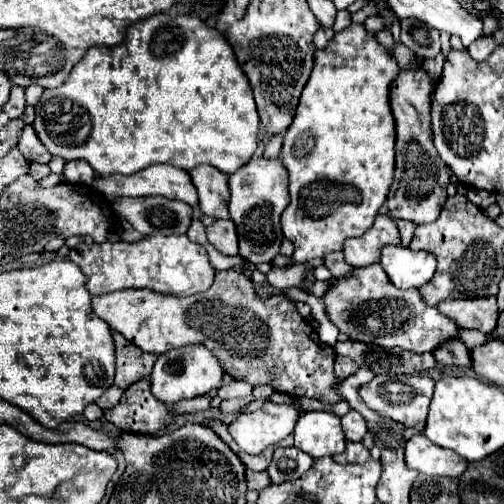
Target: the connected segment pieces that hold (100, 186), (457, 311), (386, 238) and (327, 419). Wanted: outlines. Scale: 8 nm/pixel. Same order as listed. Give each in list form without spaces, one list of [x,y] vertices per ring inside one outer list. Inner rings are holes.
[[[154,164],[152,168],[144,168],[144,172],[136,172],[136,176],[108,176],[108,180],[94,178],[92,186],[110,200],[120,196],[166,196],[190,206],[198,204],[198,194],[188,172],[168,164]]]
[[[472,298],[472,300],[446,300],[438,304],[438,310],[458,322],[460,328],[492,332],[498,322],[496,298]]]
[[[378,214],[374,220],[374,226],[358,238],[344,242],[344,258],[350,266],[368,266],[380,260],[380,250],[386,244],[400,244],[400,232],[396,228],[396,222],[390,216]]]
[[[304,412],[294,428],[294,446],[312,458],[336,456],[344,452],[344,444],[340,418],[332,412]]]

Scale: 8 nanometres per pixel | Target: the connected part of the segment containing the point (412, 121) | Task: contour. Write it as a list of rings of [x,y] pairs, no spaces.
[[[419,64],[415,69],[401,69],[400,76],[390,88],[390,104],[396,118],[396,172],[394,184],[390,188],[386,206],[394,220],[408,220],[414,224],[434,222],[448,198],[446,186],[448,166],[440,160],[432,144],[432,126],[430,126],[430,92],[432,78],[422,70]]]

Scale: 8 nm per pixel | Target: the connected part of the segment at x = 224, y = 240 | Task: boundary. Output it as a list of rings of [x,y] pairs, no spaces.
[[[216,220],[212,226],[206,228],[208,242],[226,256],[238,254],[238,236],[232,220]]]

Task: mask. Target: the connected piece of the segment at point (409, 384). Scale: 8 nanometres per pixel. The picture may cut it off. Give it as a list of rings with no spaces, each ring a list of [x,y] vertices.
[[[374,376],[366,386],[368,386],[368,390],[360,392],[360,396],[374,412],[378,412],[380,416],[398,420],[406,428],[414,428],[418,432],[424,428],[428,406],[430,406],[432,392],[434,392],[432,378],[426,378],[426,376]]]

